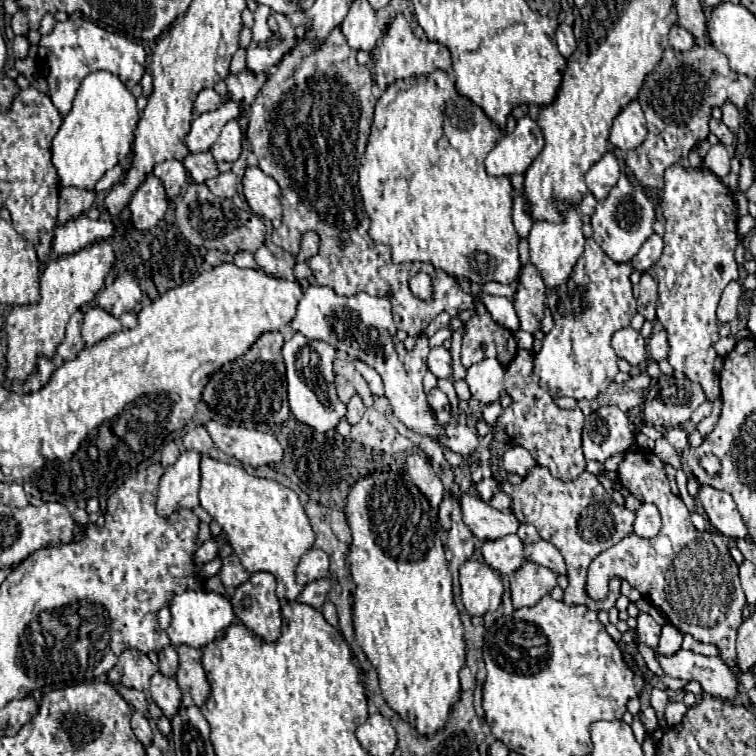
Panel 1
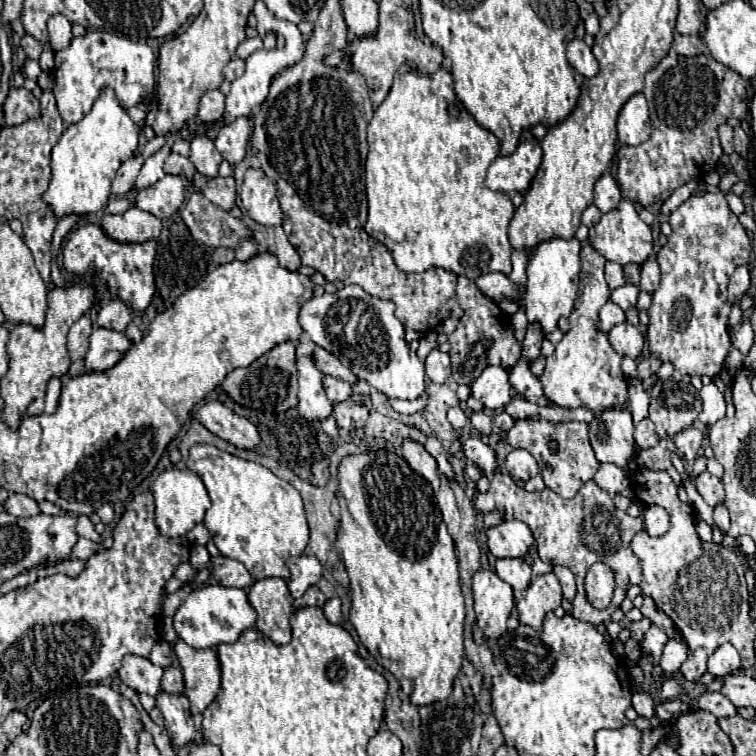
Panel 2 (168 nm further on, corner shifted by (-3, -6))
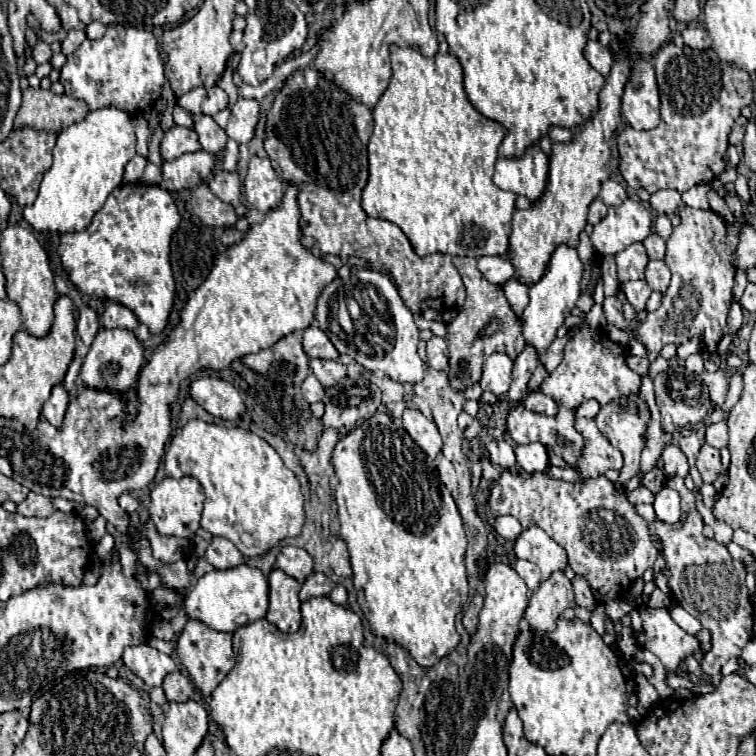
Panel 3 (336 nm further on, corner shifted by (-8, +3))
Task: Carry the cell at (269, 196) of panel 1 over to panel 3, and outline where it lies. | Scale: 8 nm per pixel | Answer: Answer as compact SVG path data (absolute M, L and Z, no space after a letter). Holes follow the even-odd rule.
M253 157L249 161L249 171L245 177L245 197L251 207L267 213L269 209L277 207L283 197L283 181L275 173L271 161L265 157Z

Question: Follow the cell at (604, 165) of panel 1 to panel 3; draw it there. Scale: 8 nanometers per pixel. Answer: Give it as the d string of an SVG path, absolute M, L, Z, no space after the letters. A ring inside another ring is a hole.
M605 181L601 191L599 191L599 199L611 207L611 205L621 205L627 199L627 193L623 189L623 185L619 185L617 181Z

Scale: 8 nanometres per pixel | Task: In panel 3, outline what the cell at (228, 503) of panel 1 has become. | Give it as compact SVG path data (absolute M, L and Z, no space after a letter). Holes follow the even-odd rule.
M191 419L185 423L185 427L179 433L173 435L163 465L167 477L179 479L189 475L201 483L205 491L201 527L213 535L229 539L247 557L263 555L281 539L297 537L301 533L305 511L303 511L303 495L299 481L285 467L277 451L265 439L261 439L259 435L247 429L221 427L215 423L205 423L201 419Z

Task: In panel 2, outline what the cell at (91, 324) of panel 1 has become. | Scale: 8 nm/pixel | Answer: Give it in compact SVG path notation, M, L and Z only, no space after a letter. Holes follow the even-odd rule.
M100 326L94 328L86 354L86 370L106 370L114 366L128 348L130 340L122 332Z

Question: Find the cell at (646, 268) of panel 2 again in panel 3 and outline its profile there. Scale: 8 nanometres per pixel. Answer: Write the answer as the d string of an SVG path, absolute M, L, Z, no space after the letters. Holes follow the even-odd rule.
M649 233L649 237L643 241L649 259L663 259L665 257L665 241L657 233Z

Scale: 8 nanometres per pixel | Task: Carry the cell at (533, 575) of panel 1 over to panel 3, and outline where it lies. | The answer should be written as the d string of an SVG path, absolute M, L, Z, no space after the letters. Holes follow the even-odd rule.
M557 571L547 581L541 581L539 589L531 595L525 619L533 629L549 633L555 629L557 619L567 607L575 607L573 587L565 573Z

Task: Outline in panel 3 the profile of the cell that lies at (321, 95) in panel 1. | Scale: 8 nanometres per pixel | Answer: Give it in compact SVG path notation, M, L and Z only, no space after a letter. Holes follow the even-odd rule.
M307 67L279 89L267 113L265 151L277 175L299 187L301 231L317 241L323 255L363 257L371 269L387 269L397 283L405 305L413 313L429 307L459 309L465 301L461 275L441 253L419 257L405 233L391 221L369 217L361 209L361 191L367 185L367 141L373 133L371 109L353 101L349 93Z

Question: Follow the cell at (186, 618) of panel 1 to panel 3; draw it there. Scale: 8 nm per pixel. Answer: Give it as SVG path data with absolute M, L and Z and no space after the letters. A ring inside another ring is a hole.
M239 565L233 569L213 569L205 573L187 593L183 609L191 619L199 619L215 631L233 633L237 627L265 617L269 603L269 583L261 569Z

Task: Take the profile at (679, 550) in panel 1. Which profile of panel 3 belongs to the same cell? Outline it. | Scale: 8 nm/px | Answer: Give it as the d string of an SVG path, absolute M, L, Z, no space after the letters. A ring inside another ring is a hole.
M671 477L667 479L667 487L673 487L679 493L687 521L683 525L670 525L655 520L649 525L651 539L659 537L663 541L663 555L671 573L671 595L687 613L697 617L701 625L711 631L711 651L701 659L701 669L713 677L721 673L721 667L731 657L739 657L745 643L753 637L753 603L745 587L745 567L731 559L725 545L703 537L703 519L695 509L695 495L685 487L683 479Z

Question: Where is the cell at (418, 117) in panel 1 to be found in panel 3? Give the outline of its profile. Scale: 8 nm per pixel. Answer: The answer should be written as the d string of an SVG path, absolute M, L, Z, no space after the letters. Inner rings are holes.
M391 45L389 49L389 57L391 57L391 81L389 87L385 89L385 93L381 95L381 99L377 101L377 105L373 107L373 119L375 119L375 129L373 135L369 139L369 181L363 189L363 197L361 197L361 205L363 211L369 217L379 217L379 219L387 219L395 225L401 227L401 231L407 235L407 239L411 241L413 249L417 255L425 257L431 253L449 253L449 255L461 255L461 257L481 257L481 255L507 255L507 247L509 247L509 233L511 233L511 215L515 211L515 199L517 195L511 191L501 191L499 187L493 185L491 177L495 171L495 159L497 159L497 149L505 137L505 127L497 121L491 121L487 117L483 117L467 99L467 93L463 89L463 67L459 63L459 59L453 53L437 53L435 57L423 57L419 51L415 49L401 49L397 45Z

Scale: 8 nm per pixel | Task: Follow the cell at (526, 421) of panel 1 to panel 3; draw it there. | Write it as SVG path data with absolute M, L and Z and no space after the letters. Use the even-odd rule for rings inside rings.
M579 419L575 423L575 429L585 437L587 447L583 449L583 457L573 465L585 479L599 477L607 469L621 469L623 467L623 455L619 449L615 449L597 429L593 419Z

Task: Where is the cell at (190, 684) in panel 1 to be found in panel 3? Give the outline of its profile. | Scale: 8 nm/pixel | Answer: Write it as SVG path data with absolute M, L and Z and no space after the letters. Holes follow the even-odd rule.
M189 619L179 641L177 641L177 655L181 659L181 663L185 665L189 677L193 679L195 687L207 697L211 695L211 691L219 685L219 681L223 681L223 677L233 669L235 665L235 655L233 655L233 647L231 647L231 635L229 633L219 633L215 629L207 629L207 625L203 625L201 621Z

